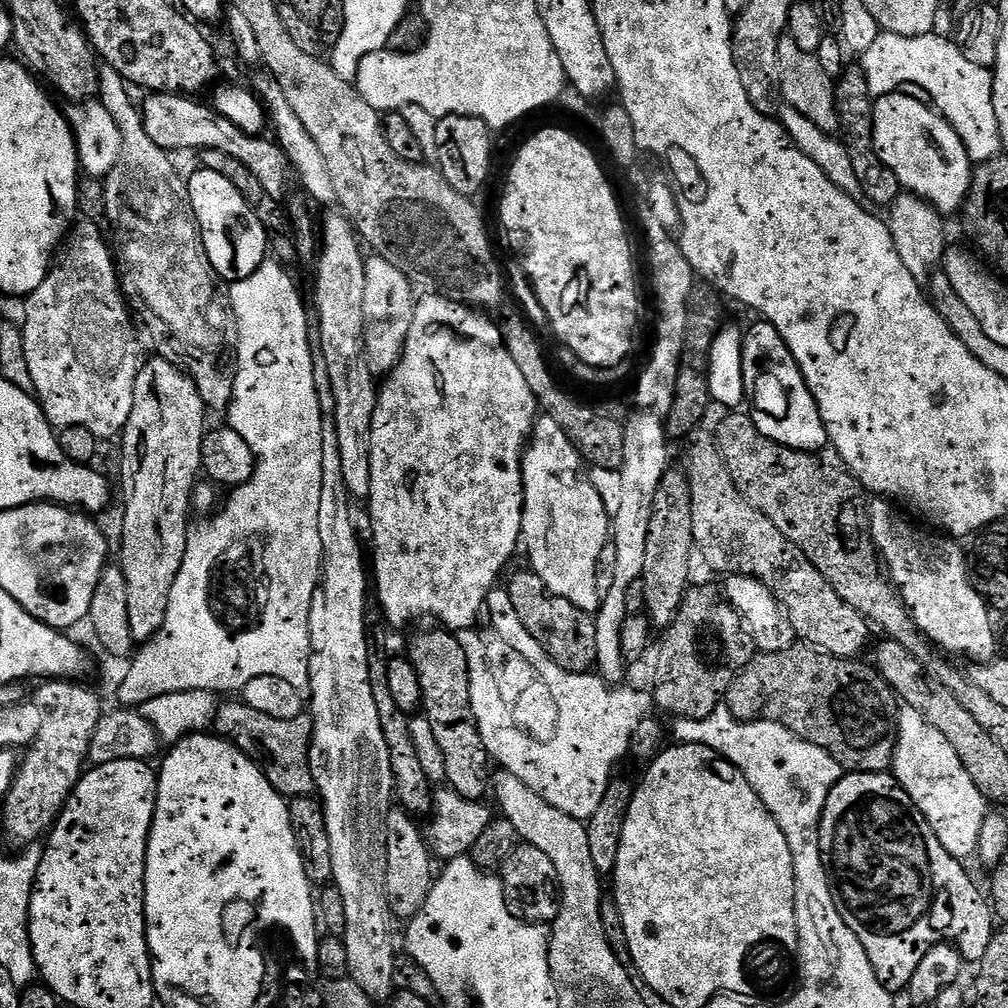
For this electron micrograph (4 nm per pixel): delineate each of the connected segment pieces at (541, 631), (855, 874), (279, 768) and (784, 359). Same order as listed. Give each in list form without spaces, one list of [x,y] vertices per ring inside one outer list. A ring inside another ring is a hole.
[[[531,570],[516,572],[512,581],[506,584],[510,594],[510,602],[514,602],[514,611],[526,630],[546,650],[546,654],[562,670],[567,672],[591,673],[596,666],[598,654],[598,642],[594,638],[596,633],[596,621],[589,613],[578,610],[574,602],[566,602],[566,598],[558,598],[538,578],[538,574]]]
[[[850,772],[841,775],[834,790],[830,790],[830,798],[826,798],[826,806],[820,819],[820,853],[822,862],[828,866],[828,881],[832,884],[832,893],[838,910],[846,926],[854,930],[858,942],[862,942],[862,950],[866,950],[866,958],[870,958],[870,966],[874,966],[878,982],[882,982],[882,986],[888,992],[899,994],[907,989],[910,978],[914,978],[914,970],[918,970],[918,962],[926,958],[926,954],[935,944],[954,942],[955,947],[960,949],[961,956],[968,962],[979,962],[986,954],[986,946],[990,946],[994,931],[994,912],[985,893],[983,896],[976,889],[975,882],[968,877],[968,872],[964,869],[965,865],[954,859],[946,850],[946,846],[942,846],[942,842],[938,842],[934,830],[926,822],[924,815],[912,805],[910,794],[906,794],[906,790],[901,788],[895,775],[888,772]]]
[[[237,702],[221,703],[214,725],[215,735],[228,740],[238,751],[249,756],[255,764],[263,767],[270,786],[285,798],[313,795],[316,783],[310,766],[312,749],[312,717],[301,714],[298,718],[270,718],[254,710],[254,706]]]
[[[763,322],[744,332],[742,366],[746,400],[749,405],[752,403],[750,415],[763,436],[799,452],[818,452],[828,444],[828,431],[820,417],[816,399],[810,394],[808,383],[804,380],[794,354],[790,354],[782,334],[778,334],[778,330],[774,330],[772,324]]]

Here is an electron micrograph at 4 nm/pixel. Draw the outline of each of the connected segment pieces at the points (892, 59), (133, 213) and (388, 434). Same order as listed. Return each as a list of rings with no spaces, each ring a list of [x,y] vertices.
[[[881,31],[874,46],[862,53],[862,67],[866,82],[870,82],[870,94],[879,98],[900,91],[915,101],[933,104],[936,111],[947,118],[958,138],[962,138],[973,165],[995,160],[1001,155],[1002,145],[998,114],[994,114],[993,73],[967,60],[955,39],[936,35],[906,38],[902,34]]]
[[[100,64],[100,94],[98,103],[106,106],[106,110],[110,110],[110,118],[114,118],[114,122],[118,122],[118,130],[122,130],[122,142],[124,143],[124,153],[120,156],[120,161],[116,163],[116,168],[110,175],[103,177],[104,184],[104,212],[112,219],[112,228],[116,231],[116,244],[114,240],[114,256],[118,261],[118,275],[122,285],[122,291],[126,297],[127,303],[130,305],[131,311],[138,317],[139,323],[148,327],[148,332],[152,335],[152,344],[156,347],[155,355],[159,359],[170,362],[176,368],[181,368],[187,376],[194,382],[194,386],[198,386],[198,394],[202,398],[205,409],[223,413],[228,405],[232,403],[232,395],[234,394],[234,382],[236,381],[236,333],[234,331],[234,320],[232,317],[232,297],[230,288],[225,281],[221,280],[220,275],[214,270],[214,266],[210,266],[210,258],[206,254],[206,246],[200,237],[200,227],[196,225],[196,215],[194,214],[194,206],[190,202],[190,194],[188,193],[188,181],[176,169],[176,164],[169,153],[164,152],[158,146],[154,146],[154,142],[150,142],[150,134],[146,134],[144,129],[144,117],[141,109],[132,101],[130,93],[130,85],[128,81],[122,79],[118,74],[118,70],[114,70],[109,64]]]
[[[424,294],[417,299],[416,309],[414,310],[414,322],[410,322],[410,334],[406,334],[406,342],[404,343],[404,353],[400,356],[400,361],[394,366],[394,370],[383,377],[382,383],[379,385],[376,393],[376,405],[374,406],[374,418],[372,419],[372,429],[370,430],[370,494],[366,501],[368,507],[368,516],[372,519],[372,544],[376,549],[370,552],[370,568],[374,573],[374,596],[378,601],[379,607],[382,609],[385,621],[393,629],[404,628],[407,624],[412,624],[415,620],[420,620],[423,616],[429,616],[432,622],[443,626],[457,634],[471,629],[472,623],[476,620],[479,612],[485,611],[488,595],[492,589],[497,587],[500,575],[504,572],[504,567],[508,564],[508,559],[515,554],[516,548],[521,547],[522,541],[520,531],[522,530],[522,510],[524,509],[524,479],[522,478],[522,462],[524,461],[524,450],[528,446],[529,440],[532,439],[532,430],[536,426],[538,419],[538,405],[536,395],[530,390],[530,385],[526,382],[522,370],[518,370],[518,366],[514,363],[514,358],[510,358],[508,347],[504,345],[504,334],[499,327],[496,328],[487,320],[483,311],[470,308],[467,304],[460,304],[456,300],[448,300],[445,296],[435,294]]]

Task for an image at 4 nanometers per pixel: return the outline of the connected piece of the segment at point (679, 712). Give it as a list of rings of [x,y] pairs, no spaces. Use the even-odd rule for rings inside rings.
[[[693,587],[685,594],[672,625],[663,629],[664,641],[661,642],[660,653],[656,656],[654,704],[657,709],[669,712],[672,718],[705,720],[715,708],[721,707],[722,701],[727,697],[728,687],[734,682],[736,675],[752,661],[752,636],[744,627],[740,615],[717,593],[716,596],[704,588]]]

